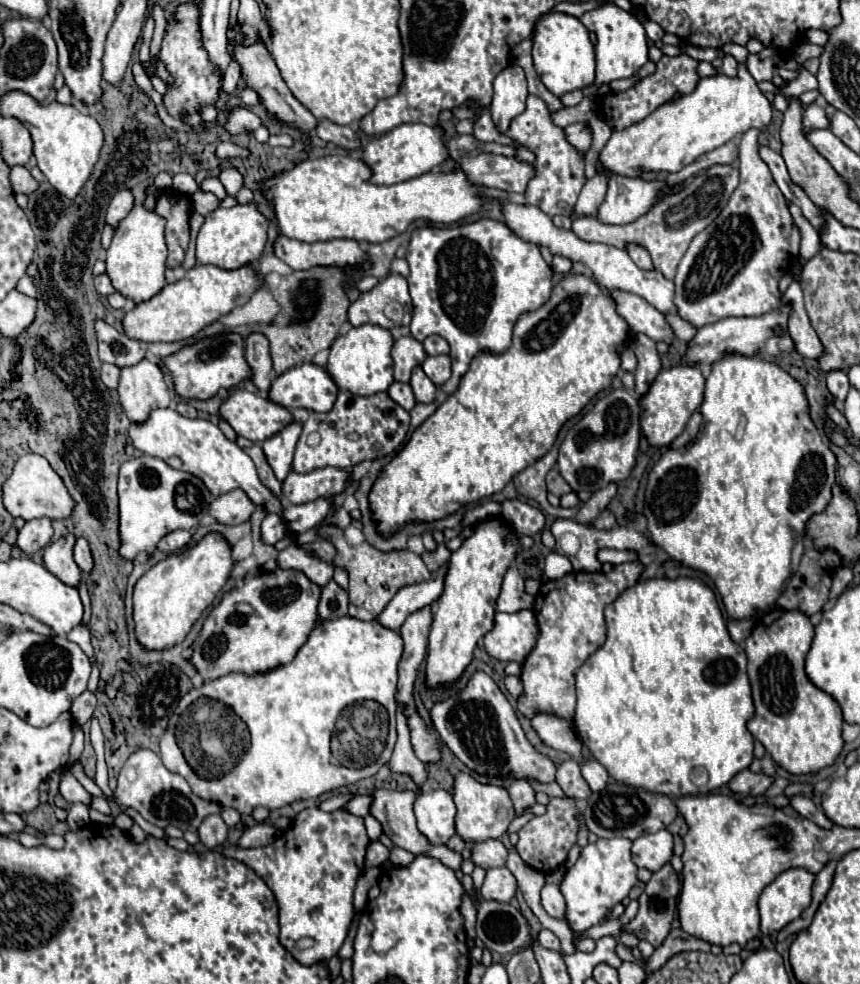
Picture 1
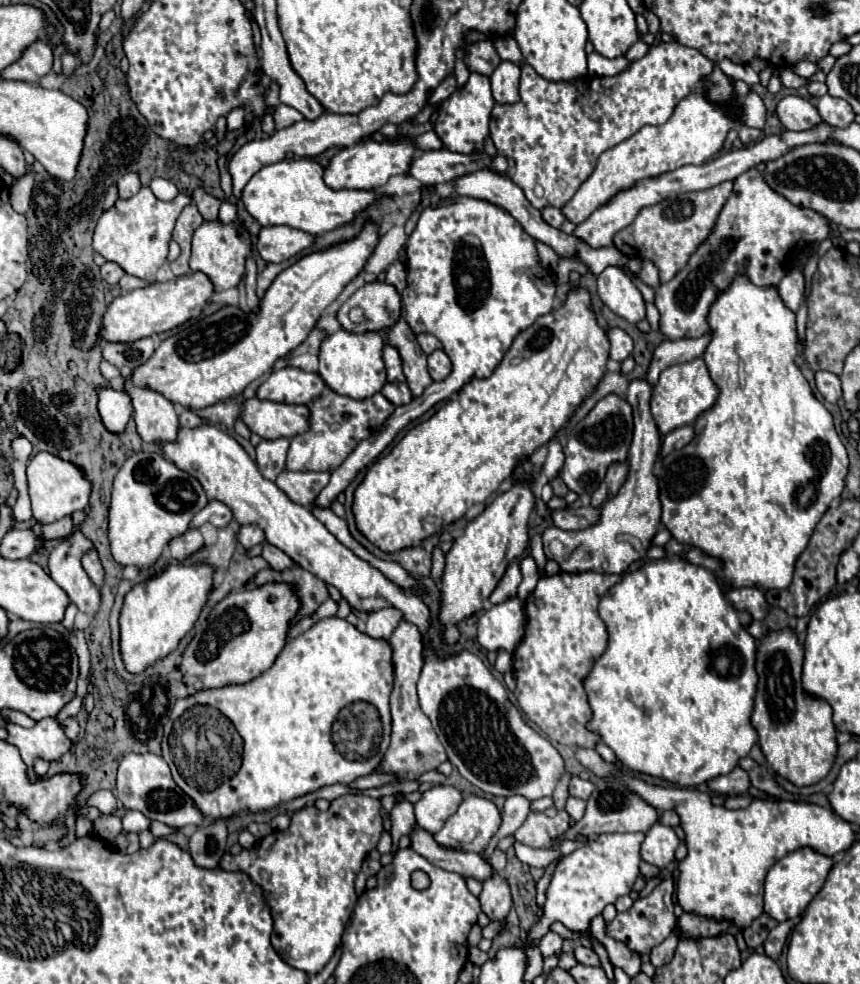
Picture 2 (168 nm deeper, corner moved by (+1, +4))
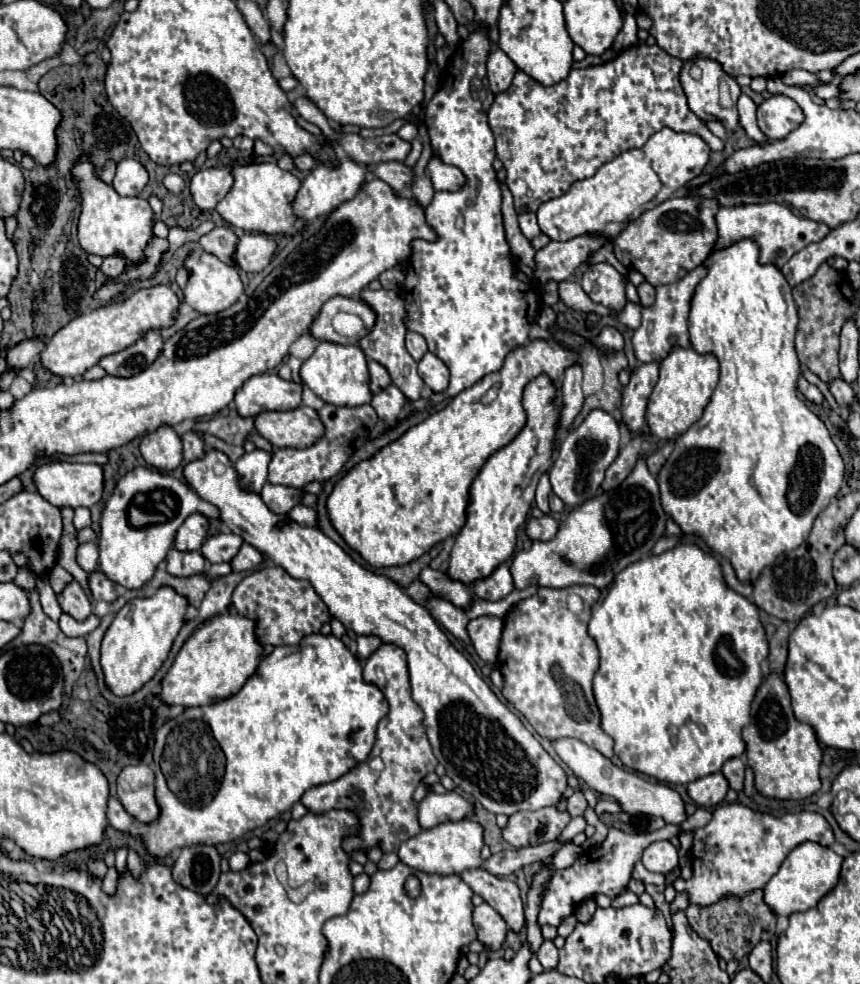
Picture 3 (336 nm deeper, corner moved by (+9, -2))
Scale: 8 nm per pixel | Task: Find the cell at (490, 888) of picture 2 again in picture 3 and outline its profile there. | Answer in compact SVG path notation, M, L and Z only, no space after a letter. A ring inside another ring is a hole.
M482 903L474 909L474 929L478 941L484 947L488 947L488 951L502 949L508 933L508 925L488 903Z

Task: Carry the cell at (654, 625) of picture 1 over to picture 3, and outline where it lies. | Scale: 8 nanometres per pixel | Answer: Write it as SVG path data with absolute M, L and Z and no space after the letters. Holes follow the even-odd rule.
M682 543L676 545L670 551L664 551L660 555L648 555L632 565L628 565L624 571L620 571L614 579L614 583L608 587L602 601L594 603L592 617L588 623L588 633L596 641L600 651L600 669L594 677L594 697L602 715L602 729L614 739L614 753L622 759L622 763L638 773L656 777L664 783L690 783L696 781L708 773L720 771L724 761L732 757L740 757L746 749L742 741L742 727L750 721L750 703L764 679L762 673L762 661L768 657L768 639L766 629L760 621L760 609L746 599L744 595L736 593L724 583L722 567L716 557L702 551L694 543Z

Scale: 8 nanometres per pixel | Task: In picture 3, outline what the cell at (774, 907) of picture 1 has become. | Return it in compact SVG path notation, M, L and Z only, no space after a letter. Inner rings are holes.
M814 841L800 843L782 863L780 871L766 883L764 901L772 905L778 915L790 915L792 911L812 909L828 891L832 891L840 879L842 857L832 849Z

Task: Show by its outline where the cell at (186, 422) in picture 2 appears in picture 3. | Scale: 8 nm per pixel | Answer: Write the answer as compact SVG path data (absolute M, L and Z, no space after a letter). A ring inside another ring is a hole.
M184 433L182 435L182 443L184 443L184 461L190 463L190 461L196 461L196 459L202 459L204 457L204 441L194 433Z

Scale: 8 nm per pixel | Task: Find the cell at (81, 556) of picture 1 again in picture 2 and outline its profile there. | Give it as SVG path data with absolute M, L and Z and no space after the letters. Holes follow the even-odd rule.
M90 549L90 551L84 553L82 565L84 565L88 577L92 579L92 583L94 583L96 587L100 587L100 583L102 583L102 579L104 579L104 569L102 569L102 565L100 565L100 559L98 559L96 549Z

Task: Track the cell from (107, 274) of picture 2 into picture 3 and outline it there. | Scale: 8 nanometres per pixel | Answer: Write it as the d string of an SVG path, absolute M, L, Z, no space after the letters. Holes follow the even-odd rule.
M110 255L110 257L106 257L104 259L104 263L102 263L102 271L104 271L104 275L106 277L118 277L122 271L124 271L124 265L126 265L126 259L122 257L122 255Z

